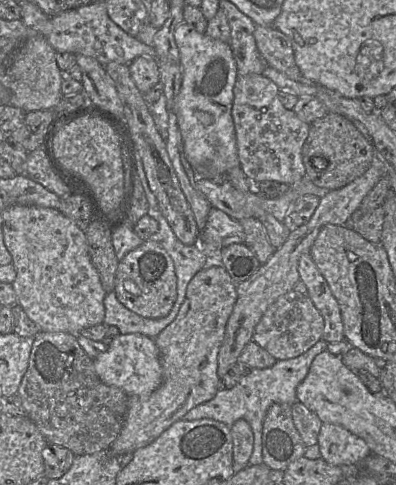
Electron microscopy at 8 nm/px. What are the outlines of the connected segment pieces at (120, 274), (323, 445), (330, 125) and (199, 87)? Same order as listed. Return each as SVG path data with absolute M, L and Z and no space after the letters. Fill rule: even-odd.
M143 241L119 261L113 291L126 308L142 317L159 319L167 316L177 297L177 278L172 258L155 241Z
M322 424L317 445L320 458L336 466L356 464L371 454L362 438L337 424Z
M327 113L324 117L310 124L308 137L302 148L302 161L306 177L316 186L337 190L364 174L373 161L373 148L357 127L345 116ZM324 156L328 160L326 169L313 168L311 157Z
M185 22L176 28L174 38L182 67L182 83L175 100L174 113L181 132L185 157L199 178L226 180L229 170L240 166L232 118L233 89L238 72L230 43L201 34Z

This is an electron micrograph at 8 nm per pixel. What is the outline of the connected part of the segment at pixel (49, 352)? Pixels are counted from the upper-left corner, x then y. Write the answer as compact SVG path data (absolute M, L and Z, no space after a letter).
M40 331L35 337L28 362L18 389L26 416L34 422L48 444L71 450L75 456L108 450L118 436L128 407L128 395L115 386L102 382L90 358L78 343L77 336L66 332Z

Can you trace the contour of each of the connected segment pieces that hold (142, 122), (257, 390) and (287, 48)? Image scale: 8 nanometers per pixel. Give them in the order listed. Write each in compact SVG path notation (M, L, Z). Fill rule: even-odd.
M109 62L104 65L104 68L117 89L124 109L124 121L127 123L135 143L135 150L142 158L148 184L157 199L161 213L180 242L187 246L199 244L199 231L194 214L180 187L178 177L166 150L165 140L156 127L150 106L145 102L142 93L131 78L128 64Z
M323 339L319 340L314 346L302 355L288 359L277 360L276 363L264 369L250 369L231 389L218 389L215 397L208 402L199 404L192 408L182 418L183 420L198 420L208 418L216 420L231 427L239 419L246 420L253 432L254 442L249 465L258 465L263 463L262 456L262 428L263 421L269 407L274 403L284 403L293 405L297 401L296 388L305 379L308 374L313 359L321 352L326 351L328 343Z
M256 25L254 38L258 51L267 65L294 81L305 85L321 86L301 73L295 61L292 42L286 34L274 26Z

